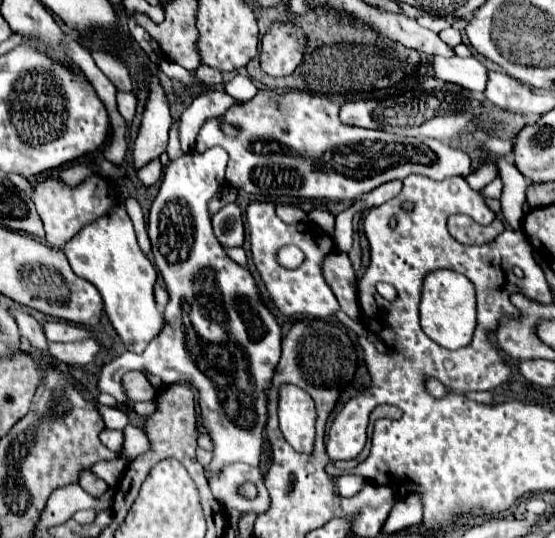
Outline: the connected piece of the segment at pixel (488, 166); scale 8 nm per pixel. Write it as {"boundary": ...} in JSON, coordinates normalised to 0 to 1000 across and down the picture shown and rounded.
{"boundary":[[[883,301],[870,305],[856,323],[847,322],[838,335],[845,338],[845,346],[852,346],[852,353],[867,353],[874,342],[892,335],[895,323],[895,309]]]}

